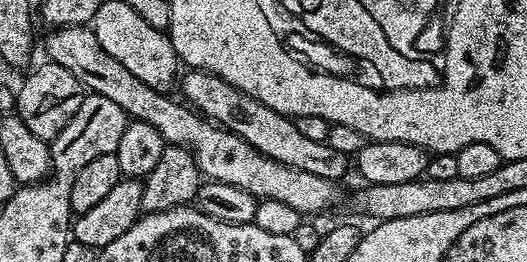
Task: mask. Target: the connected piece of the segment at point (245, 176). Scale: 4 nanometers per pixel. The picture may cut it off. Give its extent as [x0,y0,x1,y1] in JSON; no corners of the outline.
[47,26,339,217]

